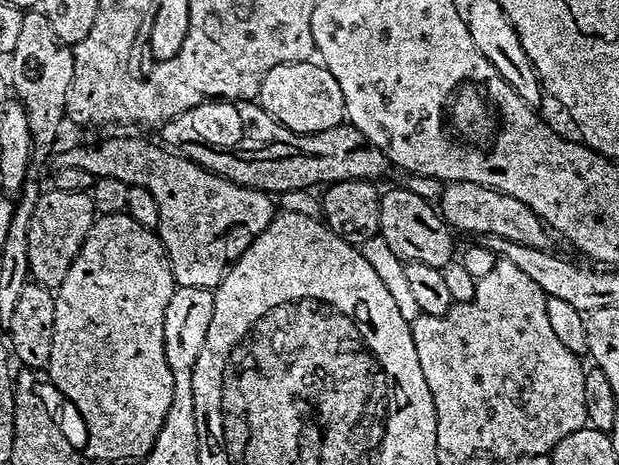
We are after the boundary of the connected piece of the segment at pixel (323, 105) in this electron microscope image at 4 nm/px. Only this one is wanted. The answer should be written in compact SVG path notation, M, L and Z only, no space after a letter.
M288 59L285 63L276 63L264 71L260 79L260 96L258 102L270 117L274 117L282 125L292 127L295 131L315 129L325 121L331 120L335 111L341 110L340 90L329 71L324 70L319 62L307 63L304 59Z

